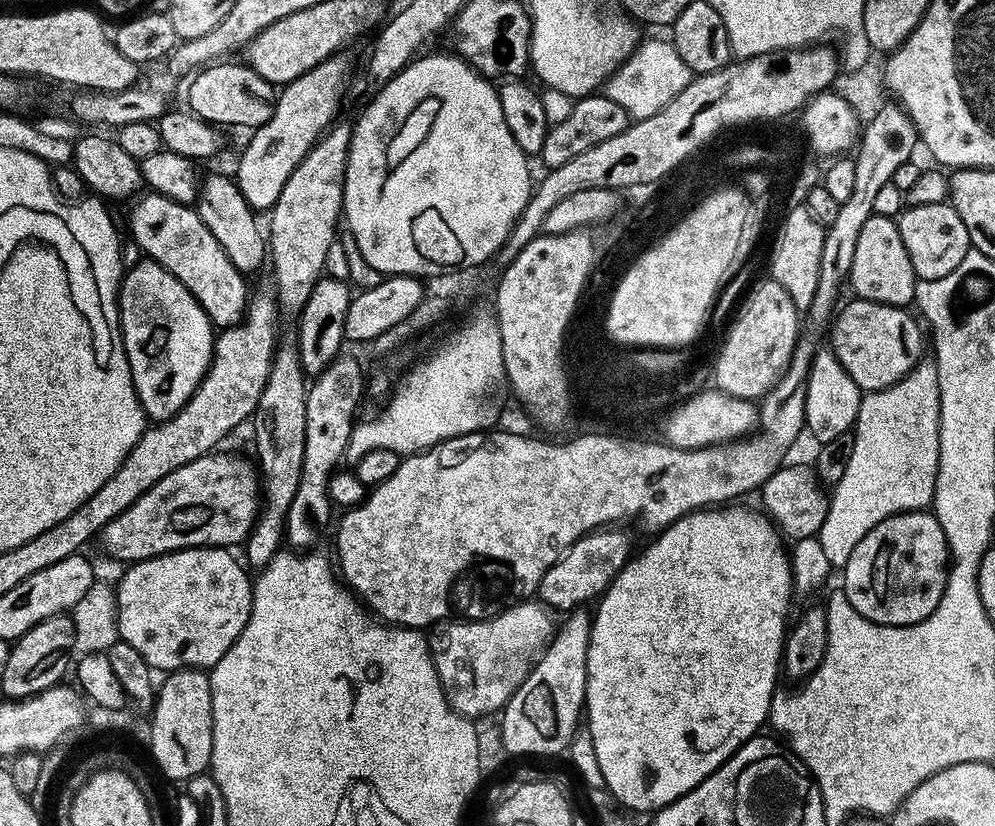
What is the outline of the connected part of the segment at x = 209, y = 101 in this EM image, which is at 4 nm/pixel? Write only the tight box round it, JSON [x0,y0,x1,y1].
[187,62,277,130]

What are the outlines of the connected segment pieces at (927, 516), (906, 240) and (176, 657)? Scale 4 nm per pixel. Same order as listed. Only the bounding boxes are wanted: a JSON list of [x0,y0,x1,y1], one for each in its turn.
[[842,510,949,628],[898,202,972,280],[116,548,253,674]]

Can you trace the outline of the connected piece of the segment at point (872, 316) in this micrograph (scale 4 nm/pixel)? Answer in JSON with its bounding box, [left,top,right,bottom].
[830,298,926,393]

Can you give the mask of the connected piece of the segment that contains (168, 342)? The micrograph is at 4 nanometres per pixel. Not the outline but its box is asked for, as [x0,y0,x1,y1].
[120,260,214,422]

